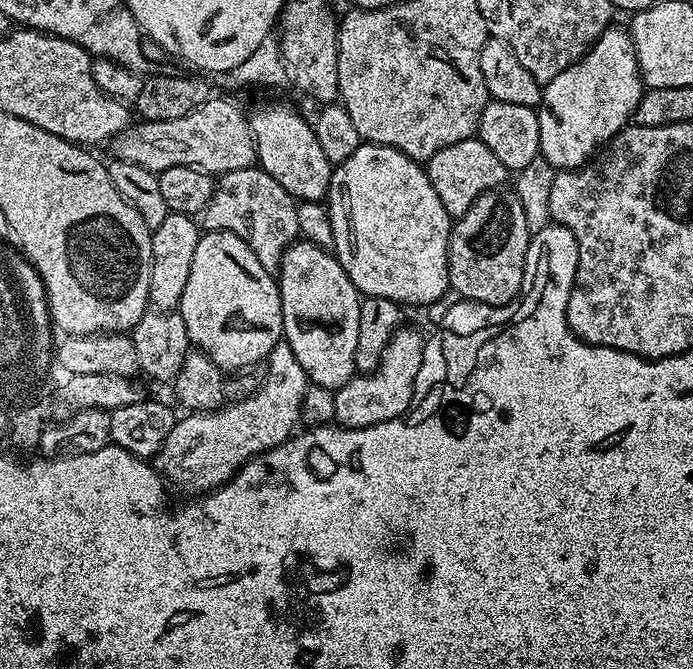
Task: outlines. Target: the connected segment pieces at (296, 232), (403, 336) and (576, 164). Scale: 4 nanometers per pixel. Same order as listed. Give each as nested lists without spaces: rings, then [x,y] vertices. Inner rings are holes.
[[[258,166],[230,170],[215,181],[210,202],[204,207],[202,224],[209,232],[233,232],[248,241],[250,250],[269,270],[279,269],[282,258],[300,236],[297,201],[270,174]]]
[[[397,328],[386,350],[380,355],[380,365],[374,371],[357,374],[350,382],[335,389],[335,423],[341,428],[369,428],[404,415],[414,399],[412,384],[418,378],[418,366],[422,366],[425,339],[425,333],[420,333],[416,328]]]
[[[610,26],[606,29],[606,31],[593,42],[592,47],[588,49],[588,53],[586,53],[577,64],[571,64],[569,68],[562,70],[562,74],[558,74],[558,78],[554,78],[548,84],[543,85],[542,99],[538,109],[540,113],[540,156],[543,157],[546,162],[552,164],[556,170],[571,170],[580,168],[583,164],[588,163],[593,156],[597,155],[597,153],[603,149],[604,145],[607,144],[612,137],[618,135],[622,129],[629,127],[630,121],[636,115],[638,102],[644,97],[646,85],[640,78],[640,67],[638,66],[638,58],[636,57],[636,51],[634,50],[632,33],[627,27],[616,27],[617,26]]]

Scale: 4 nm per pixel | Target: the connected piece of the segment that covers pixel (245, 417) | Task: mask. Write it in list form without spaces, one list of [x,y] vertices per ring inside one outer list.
[[[286,342],[274,346],[274,350],[268,355],[266,367],[268,373],[265,374],[264,381],[257,386],[256,392],[234,401],[233,404],[225,403],[212,412],[194,412],[181,415],[177,419],[174,430],[170,430],[166,442],[154,457],[155,467],[169,485],[177,484],[188,492],[196,492],[192,494],[207,494],[212,489],[227,484],[246,461],[278,447],[293,435],[297,427],[295,424],[301,419],[303,396],[310,385],[308,375],[306,370],[302,370],[302,366],[298,366],[298,358],[294,358],[294,350],[290,350]]]

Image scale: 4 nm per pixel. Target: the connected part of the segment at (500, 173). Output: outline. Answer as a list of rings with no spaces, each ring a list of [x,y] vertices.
[[[479,138],[454,142],[454,146],[442,146],[438,154],[426,161],[426,171],[434,194],[446,206],[446,214],[453,218],[465,216],[472,203],[483,194],[499,189],[504,179],[510,176],[506,166],[498,162],[498,157]]]

